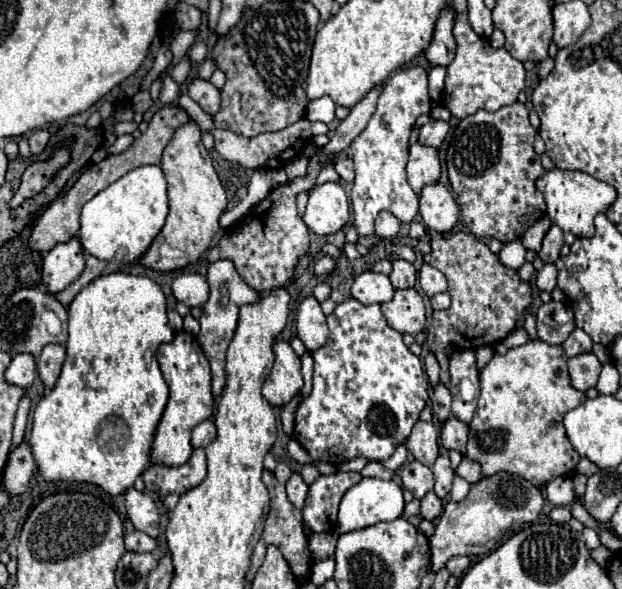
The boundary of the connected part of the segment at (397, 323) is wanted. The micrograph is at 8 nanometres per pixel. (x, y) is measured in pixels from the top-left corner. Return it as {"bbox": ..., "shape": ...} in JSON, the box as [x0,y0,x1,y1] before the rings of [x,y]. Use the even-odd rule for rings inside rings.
{"bbox":[382,288,426,336],"shape":[[[414,288],[396,290],[390,302],[384,302],[382,314],[386,316],[388,324],[398,332],[408,332],[416,336],[426,326],[426,308],[422,296]]]}

